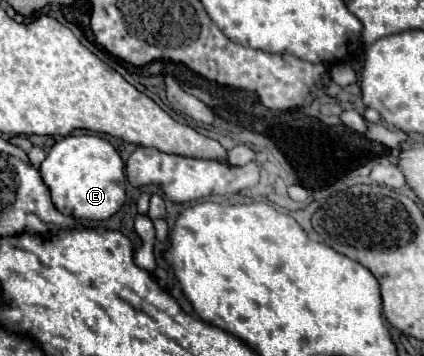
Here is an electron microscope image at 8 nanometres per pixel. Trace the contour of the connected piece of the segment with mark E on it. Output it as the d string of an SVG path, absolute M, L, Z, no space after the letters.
M71 134L71 136L65 136L63 140L59 140L51 148L51 152L43 160L39 172L43 176L43 182L51 190L51 198L53 198L55 208L59 212L63 212L65 216L71 216L75 220L107 220L125 202L125 182L127 182L125 164L121 160L121 156L117 154L117 150L105 138L101 138L97 134Z

